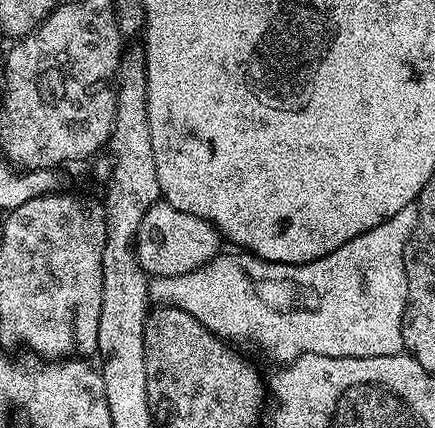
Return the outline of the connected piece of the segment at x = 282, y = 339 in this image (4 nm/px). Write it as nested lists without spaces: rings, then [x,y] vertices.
[[[415,203],[405,205],[405,209],[400,209],[398,213],[393,213],[389,221],[369,229],[364,235],[358,235],[341,249],[329,253],[312,263],[270,263],[264,259],[258,259],[256,255],[250,253],[235,253],[239,255],[226,255],[220,253],[205,265],[193,269],[193,273],[185,273],[177,277],[168,279],[152,278],[149,283],[149,295],[156,304],[164,307],[176,307],[201,321],[213,334],[222,337],[227,341],[235,339],[252,339],[265,354],[277,362],[279,365],[290,365],[297,357],[302,355],[324,355],[325,357],[377,357],[378,355],[397,355],[403,351],[403,314],[407,304],[407,278],[405,277],[405,245],[410,241],[413,229],[417,225],[418,206]]]

